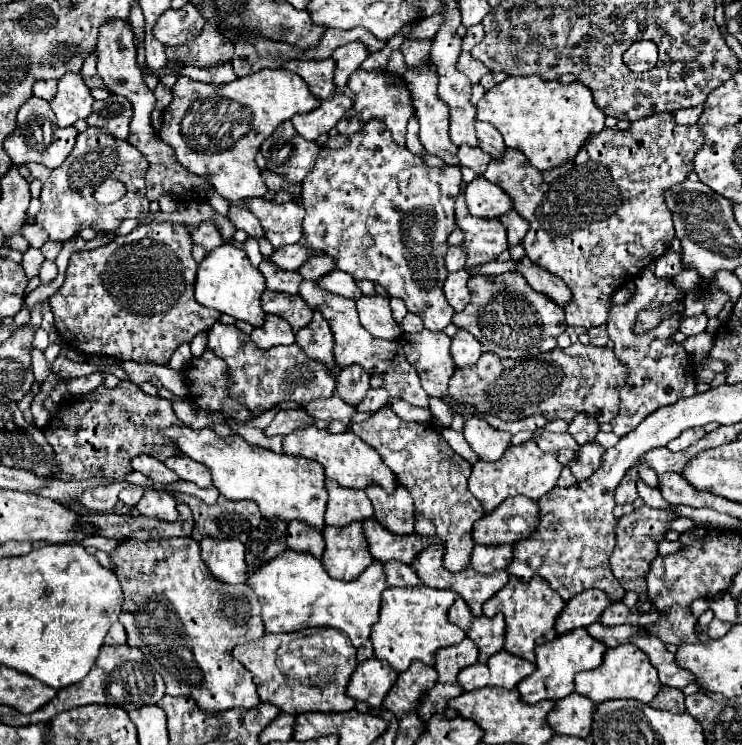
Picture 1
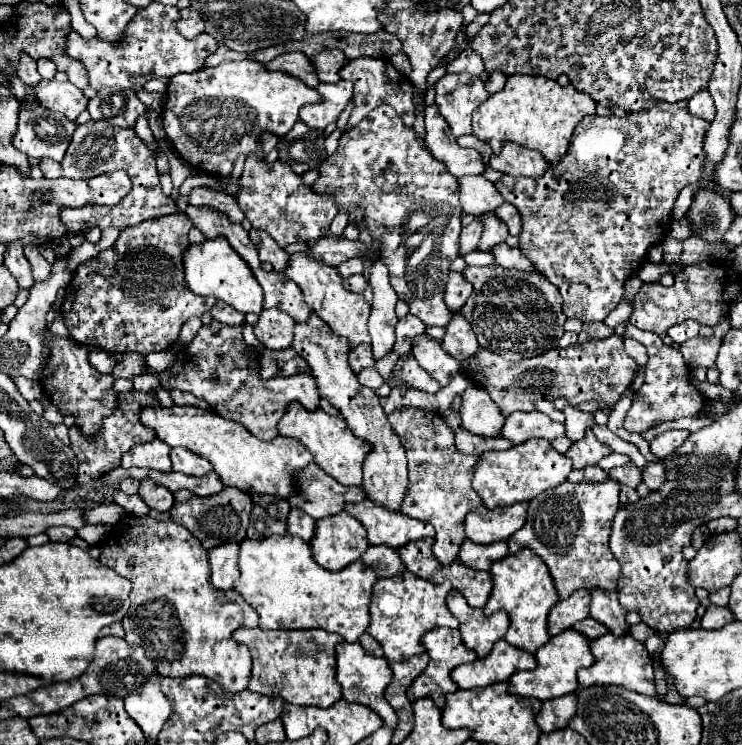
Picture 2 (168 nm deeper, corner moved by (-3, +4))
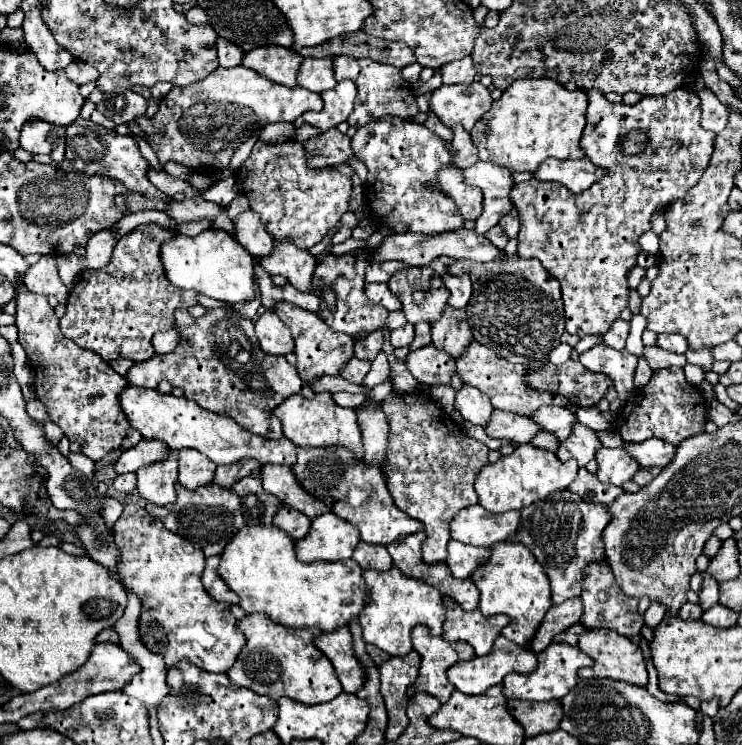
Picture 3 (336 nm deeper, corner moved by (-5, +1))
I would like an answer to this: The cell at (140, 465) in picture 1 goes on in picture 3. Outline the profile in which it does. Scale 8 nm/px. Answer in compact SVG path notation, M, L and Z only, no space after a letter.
M142 439L138 445L130 447L128 451L124 451L118 457L114 469L116 469L116 473L136 473L142 467L164 459L168 451L170 449L166 447L166 443L162 443L158 439Z

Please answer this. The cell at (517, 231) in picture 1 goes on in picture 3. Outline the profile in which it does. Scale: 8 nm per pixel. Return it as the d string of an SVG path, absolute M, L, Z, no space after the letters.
M512 209L510 213L506 213L506 215L500 219L500 223L498 223L498 225L506 231L506 235L508 235L508 237L516 237L516 235L518 235L518 229L520 229L518 211L516 211L516 209Z

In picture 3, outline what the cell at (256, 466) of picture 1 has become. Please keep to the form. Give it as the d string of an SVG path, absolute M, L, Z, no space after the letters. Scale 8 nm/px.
M128 387L120 395L122 411L126 413L130 425L142 433L146 439L160 439L170 449L196 449L202 455L206 455L216 465L224 463L238 463L244 459L256 459L260 467L268 463L276 465L294 465L296 459L296 445L290 443L290 439L266 439L258 437L254 433L244 431L234 419L228 415L218 415L208 409L198 407L198 403L188 401L186 397L172 397L172 395L160 395L156 389L140 389L140 387Z

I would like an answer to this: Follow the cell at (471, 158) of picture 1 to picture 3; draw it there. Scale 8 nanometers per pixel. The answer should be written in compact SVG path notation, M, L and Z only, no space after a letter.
M454 127L454 149L456 155L452 157L452 163L456 167L470 167L478 161L478 149L474 147L470 133L466 133L462 127Z

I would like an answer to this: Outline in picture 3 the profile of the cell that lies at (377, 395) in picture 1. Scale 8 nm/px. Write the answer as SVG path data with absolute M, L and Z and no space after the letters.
M354 357L346 367L342 367L340 375L342 375L344 379L356 383L356 385L362 385L362 381L364 381L364 377L366 377L368 371L370 371L370 363L368 363L368 361L360 361L360 359Z

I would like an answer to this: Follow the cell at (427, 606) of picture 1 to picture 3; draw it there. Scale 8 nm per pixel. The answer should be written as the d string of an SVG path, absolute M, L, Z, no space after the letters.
M396 567L388 571L374 571L368 569L364 573L370 599L360 613L360 627L366 643L372 643L380 649L384 649L388 655L408 655L412 651L410 635L414 627L426 625L430 629L430 635L442 635L442 623L446 617L446 605L442 593L428 585L426 581L418 581L412 577L406 577Z

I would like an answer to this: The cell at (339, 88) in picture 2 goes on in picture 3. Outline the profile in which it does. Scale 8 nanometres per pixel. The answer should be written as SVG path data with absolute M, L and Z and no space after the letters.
M340 81L334 89L322 93L324 99L324 109L320 113L304 113L304 123L318 127L322 131L328 131L336 127L338 123L346 121L348 115L352 113L354 99L356 99L356 87L352 81Z

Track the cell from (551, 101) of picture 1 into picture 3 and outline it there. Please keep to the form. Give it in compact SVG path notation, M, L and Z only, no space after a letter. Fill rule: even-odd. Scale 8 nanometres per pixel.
M516 79L472 129L480 159L498 163L510 173L532 173L548 157L582 159L578 141L586 125L586 107L588 95L580 89L568 91L552 79ZM478 139L484 143L480 145Z

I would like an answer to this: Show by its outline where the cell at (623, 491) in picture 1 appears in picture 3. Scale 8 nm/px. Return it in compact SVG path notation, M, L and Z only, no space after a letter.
M602 447L596 453L596 461L598 461L598 479L602 483L612 485L622 485L630 481L640 469L638 461L634 461L634 457L630 457L622 447L618 449Z

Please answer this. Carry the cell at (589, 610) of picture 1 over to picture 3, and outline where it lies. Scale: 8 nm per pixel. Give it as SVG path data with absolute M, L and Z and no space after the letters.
M574 597L574 599L570 599L570 601L562 603L562 605L552 605L548 609L548 613L546 613L534 641L530 643L530 651L534 651L534 653L544 651L558 633L562 633L568 627L572 627L574 623L578 623L580 617L582 617L580 597Z

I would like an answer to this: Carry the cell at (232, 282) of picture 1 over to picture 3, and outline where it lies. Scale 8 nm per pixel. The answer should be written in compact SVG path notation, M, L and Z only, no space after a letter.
M206 229L198 237L176 235L162 245L162 263L170 283L180 289L192 289L228 303L242 303L256 297L252 255L226 231Z

